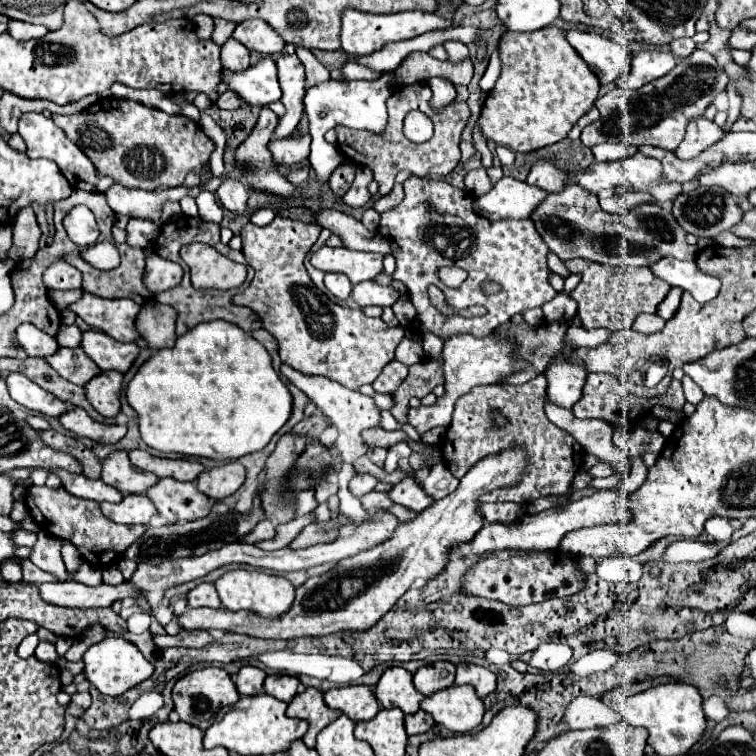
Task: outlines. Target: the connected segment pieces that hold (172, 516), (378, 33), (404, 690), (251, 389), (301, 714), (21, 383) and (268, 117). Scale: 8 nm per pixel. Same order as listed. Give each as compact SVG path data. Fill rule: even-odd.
M161 479L157 487L151 487L151 491L147 491L147 497L155 503L159 515L169 523L195 521L211 513L209 499L201 491L197 491L193 483Z
M355 9L343 11L343 31L341 31L341 47L347 55L361 57L371 55L383 49L387 43L413 39L421 33L435 31L435 29L449 29L453 27L453 19L445 19L439 15L431 15L425 11L409 11L409 13L391 13L391 15L367 15Z
M389 667L375 685L375 697L383 709L399 707L405 715L419 711L419 703L425 699L415 691L411 683L413 675L403 667Z
M223 321L199 323L199 327L191 329L187 335L177 337L173 349L157 351L131 379L127 399L139 415L141 437L149 447L163 453L217 461L235 461L261 451L293 413L293 395L273 369L267 349L249 333Z
M305 689L303 693L297 693L295 699L287 707L287 717L303 719L309 723L307 735L303 737L303 743L309 749L315 749L315 737L321 729L325 729L329 723L333 723L341 711L331 711L327 705L323 705L323 693L319 689Z
M9 373L5 377L5 381L7 381L7 389L9 389L11 397L17 403L25 405L27 409L39 411L45 417L61 417L69 409L69 405L65 401L61 401L55 395L51 395L49 391L41 389L37 383L29 381L21 373Z
M263 107L255 123L255 129L237 147L235 163L243 167L243 175L247 179L249 189L269 195L291 195L295 187L277 171L277 163L273 161L267 149L277 121L279 117L269 107Z

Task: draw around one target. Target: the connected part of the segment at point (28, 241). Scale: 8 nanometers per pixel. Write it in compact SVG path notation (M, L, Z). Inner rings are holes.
M23 209L13 221L13 247L9 249L9 257L13 261L29 259L37 253L39 243L39 225L33 209Z

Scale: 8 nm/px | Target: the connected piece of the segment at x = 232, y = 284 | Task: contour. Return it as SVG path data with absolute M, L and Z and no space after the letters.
M200 242L191 243L191 245L183 247L181 258L190 269L191 283L195 289L235 289L235 287L241 287L247 277L245 269L237 269L235 261L223 257L211 245Z

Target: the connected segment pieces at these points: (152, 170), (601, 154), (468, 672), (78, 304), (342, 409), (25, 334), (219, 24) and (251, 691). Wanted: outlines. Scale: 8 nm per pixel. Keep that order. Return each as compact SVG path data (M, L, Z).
M101 99L87 111L75 115L53 115L53 121L67 137L99 167L101 175L111 175L129 189L169 189L183 185L189 171L201 175L201 167L213 153L213 141L201 127L183 117L167 115L137 101Z
M603 143L593 147L595 161L625 161L627 157L639 151L637 145L631 143Z
M459 663L457 665L455 685L471 685L471 687L475 687L475 693L481 699L495 691L495 683L497 683L497 677L485 667L471 665L471 663Z
M85 293L71 307L77 317L81 317L91 329L99 329L121 343L133 343L141 339L135 329L135 319L141 311L133 299L103 299Z
M281 365L281 373L295 385L298 389L303 391L313 403L317 409L325 411L327 417L331 419L331 423L337 427L339 435L337 435L337 441L353 441L353 427L377 427L379 423L379 409L375 407L373 399L359 393L359 391L351 391L331 379L327 379L321 376L308 376L299 375L299 371L295 371L293 367L289 365Z
M23 323L19 325L19 331L17 331L17 341L19 345L27 351L29 357L49 357L53 353L57 353L59 345L57 345L57 339L39 331L35 325L31 323Z
M215 19L215 31L213 31L213 35L211 35L211 39L213 39L213 43L217 43L219 47L231 37L231 33L235 31L235 23L231 23L231 21L225 21L225 19Z
M245 665L241 667L241 671L237 673L237 681L235 687L239 691L239 695L251 697L251 695L259 695L263 693L263 681L265 681L265 673L257 667Z

